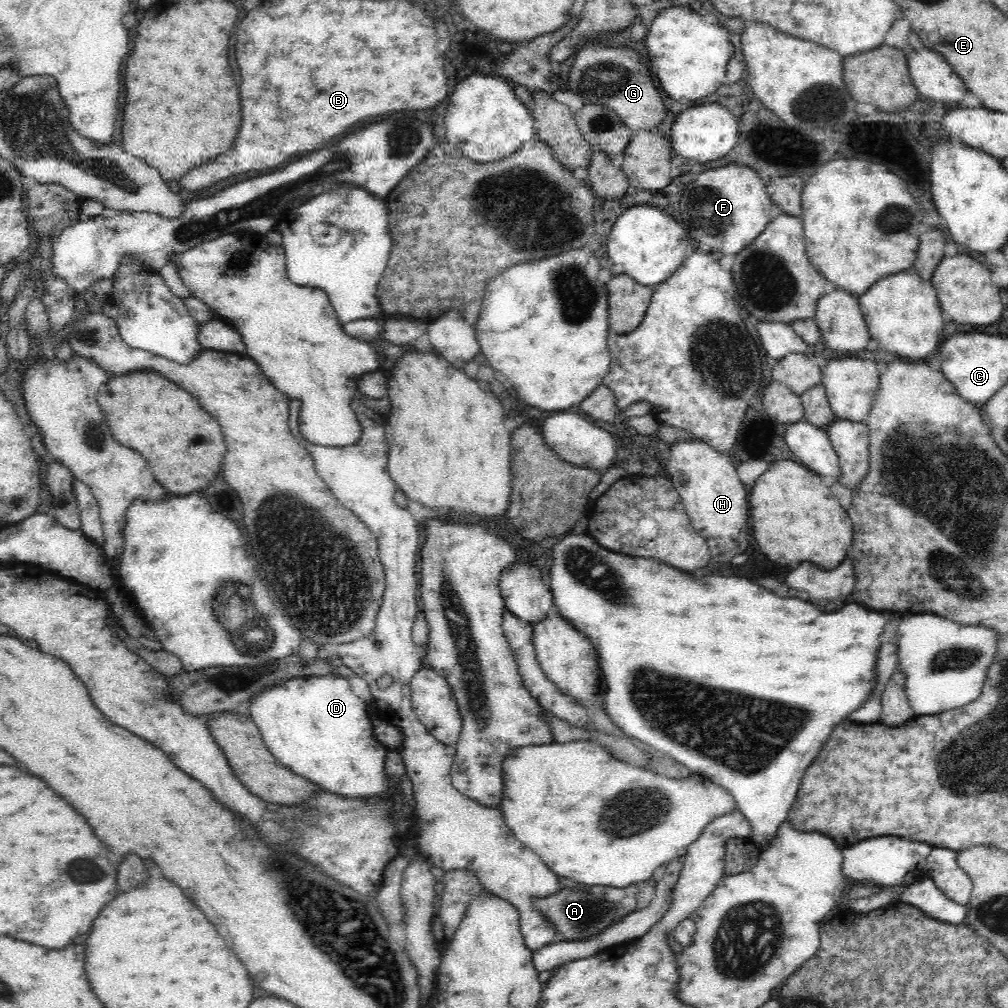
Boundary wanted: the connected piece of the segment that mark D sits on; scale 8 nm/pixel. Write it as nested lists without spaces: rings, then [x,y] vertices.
[[[328,675],[321,677],[300,677],[288,679],[280,684],[270,686],[270,688],[264,688],[260,692],[256,692],[250,700],[251,704],[249,707],[249,716],[257,724],[262,734],[264,745],[268,748],[268,751],[272,753],[278,763],[284,765],[289,770],[292,770],[296,775],[301,776],[309,782],[319,786],[321,790],[326,793],[348,796],[348,799],[360,800],[370,799],[371,796],[382,796],[383,793],[388,793],[391,788],[387,788],[387,776],[385,775],[385,755],[388,749],[380,744],[373,733],[374,725],[371,721],[371,716],[366,713],[366,704],[361,701],[350,689],[350,683],[342,676]]]

